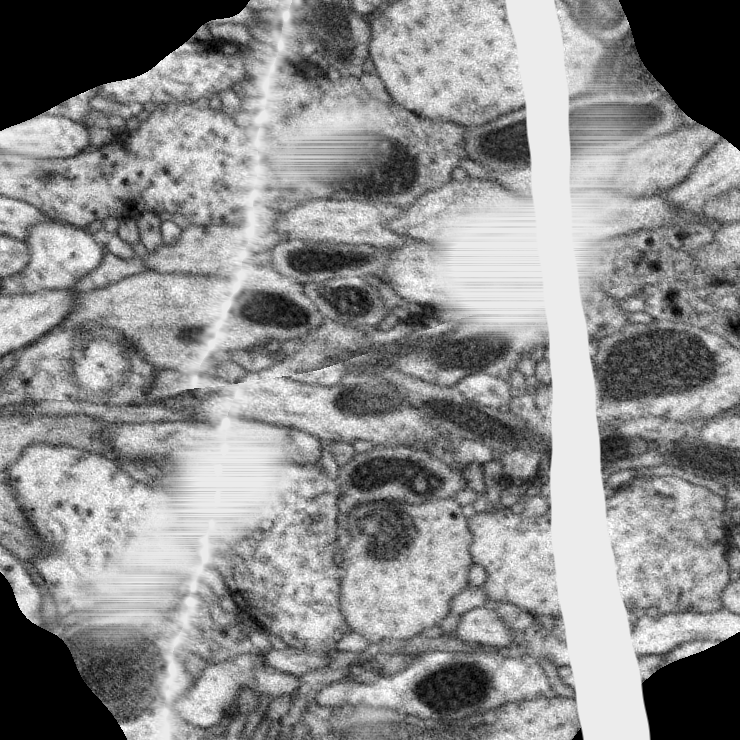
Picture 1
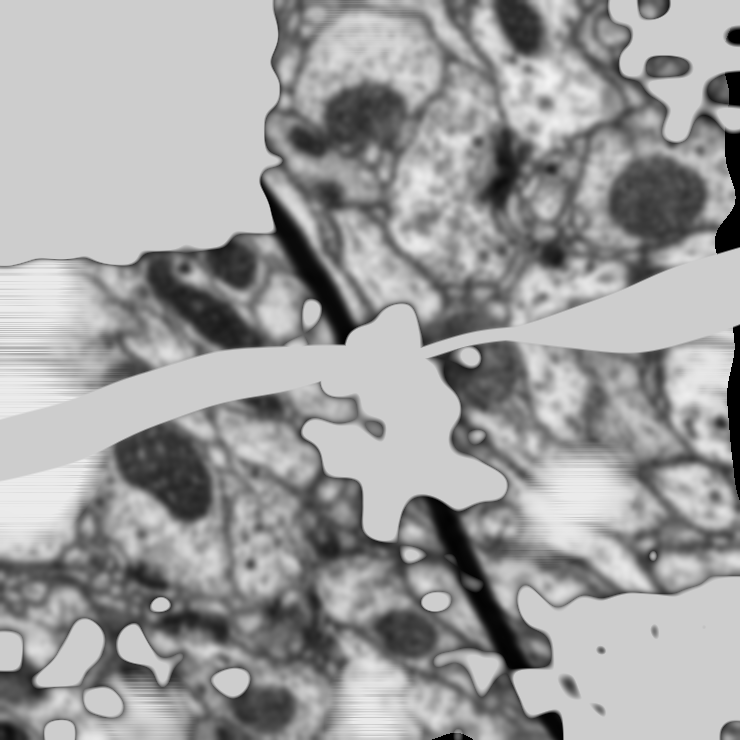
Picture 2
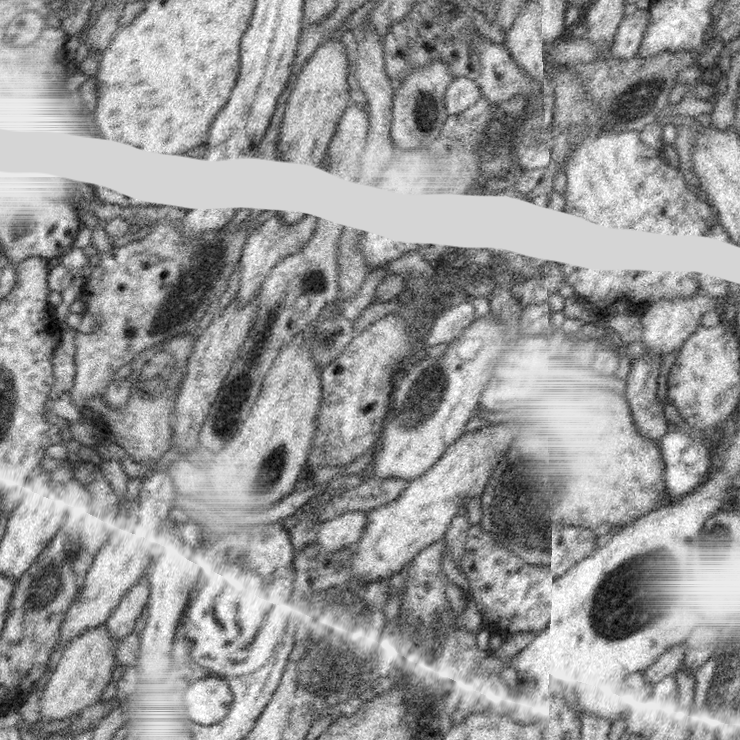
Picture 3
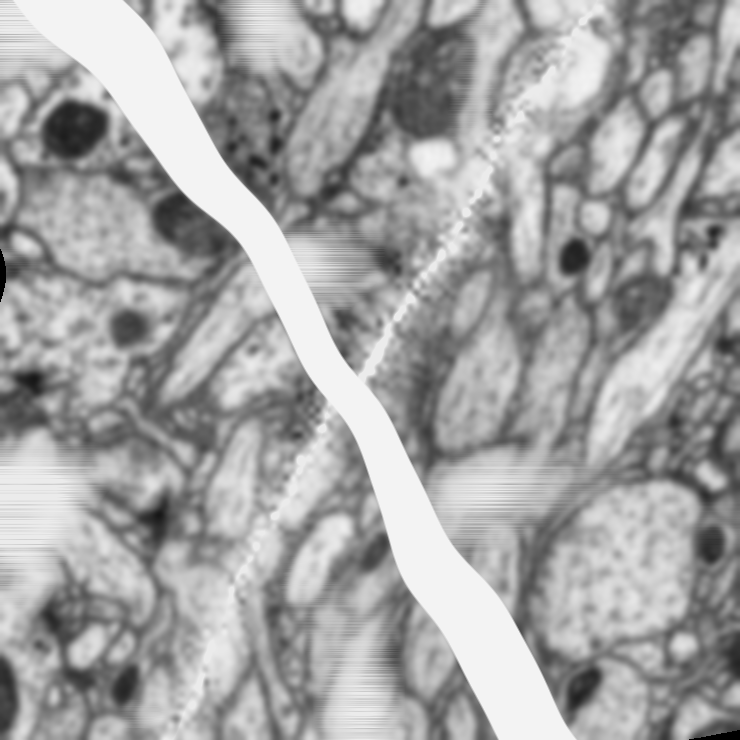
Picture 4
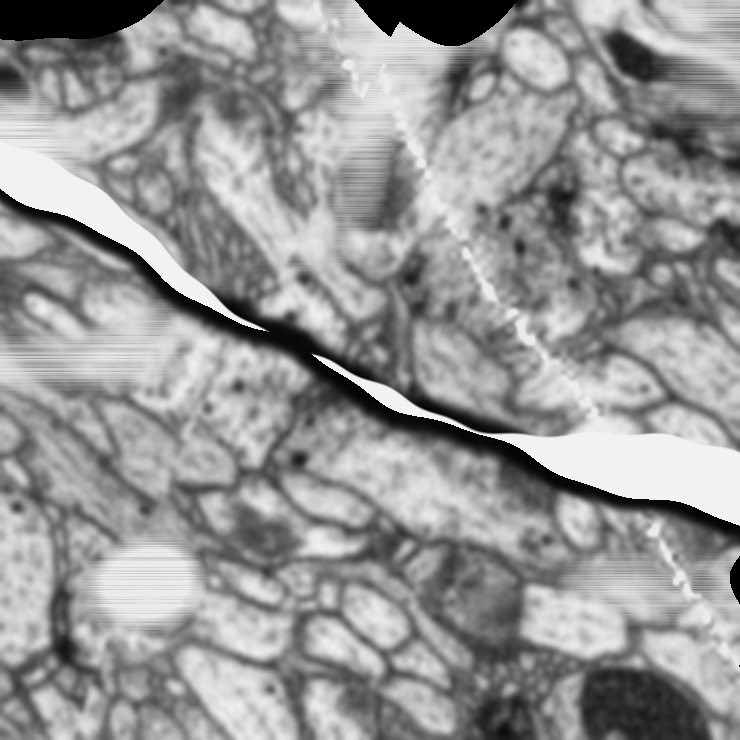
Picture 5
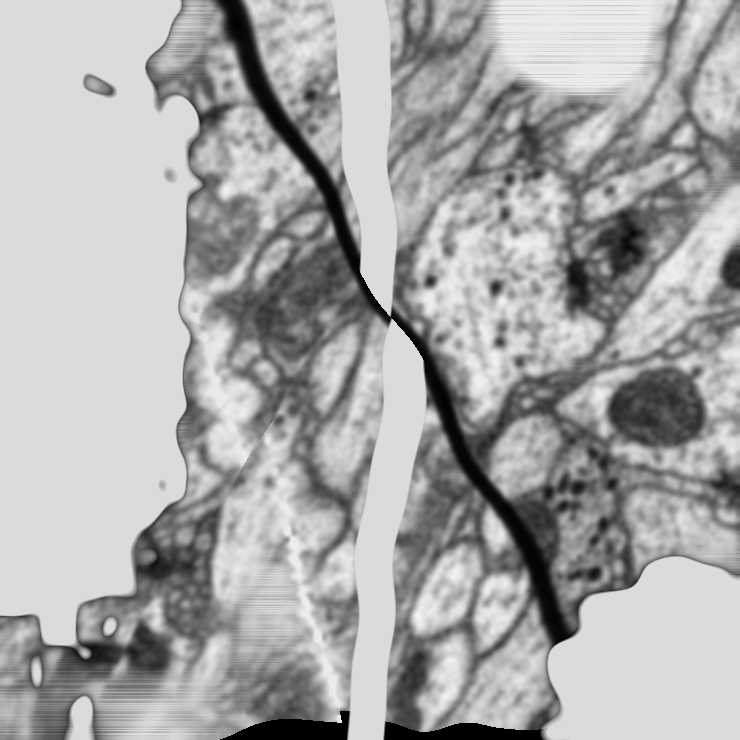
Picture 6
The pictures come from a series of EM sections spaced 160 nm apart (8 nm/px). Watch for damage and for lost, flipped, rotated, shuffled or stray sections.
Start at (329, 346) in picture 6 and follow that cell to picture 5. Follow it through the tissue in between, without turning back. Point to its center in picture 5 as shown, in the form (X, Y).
(327, 503)

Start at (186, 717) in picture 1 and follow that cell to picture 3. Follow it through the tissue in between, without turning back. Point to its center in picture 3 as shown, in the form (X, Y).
(617, 612)

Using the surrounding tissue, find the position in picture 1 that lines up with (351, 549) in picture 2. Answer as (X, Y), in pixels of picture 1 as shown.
(126, 213)

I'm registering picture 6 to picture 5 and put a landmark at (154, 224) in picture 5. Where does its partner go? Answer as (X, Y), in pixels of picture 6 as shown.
(646, 193)

